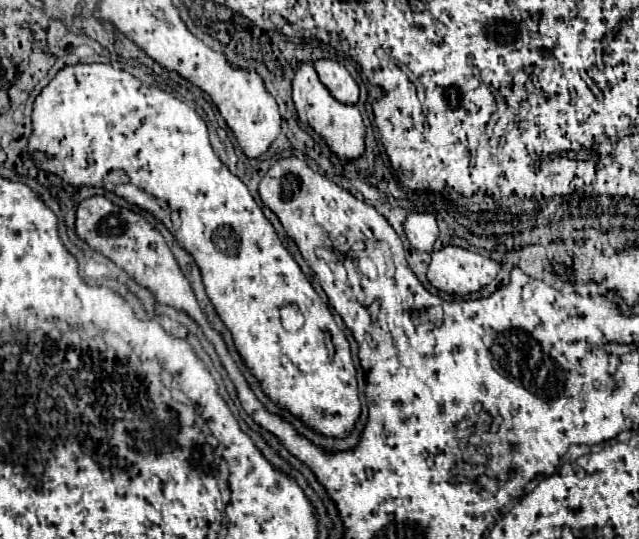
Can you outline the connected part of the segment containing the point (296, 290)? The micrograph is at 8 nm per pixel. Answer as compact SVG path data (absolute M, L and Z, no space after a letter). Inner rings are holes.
M111 63L67 65L43 87L33 103L29 155L39 169L59 175L69 185L103 187L161 219L177 243L189 251L199 265L213 307L231 331L237 351L259 379L263 391L289 413L301 417L317 433L329 437L349 435L361 413L361 403L345 333L337 329L327 303L317 295L301 267L283 247L247 185L215 155L207 125L193 107L157 87L145 85L123 69L115 69ZM119 171L127 175L125 183L115 181ZM287 305L297 305L305 317L303 327L295 333L283 329L281 323L279 311Z

